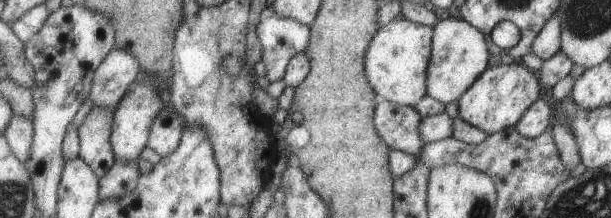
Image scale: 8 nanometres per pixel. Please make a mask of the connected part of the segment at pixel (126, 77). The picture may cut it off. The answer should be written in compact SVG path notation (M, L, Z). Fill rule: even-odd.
M114 48L95 72L90 98L92 104L116 108L129 86L138 78L140 68L137 56L130 51Z

